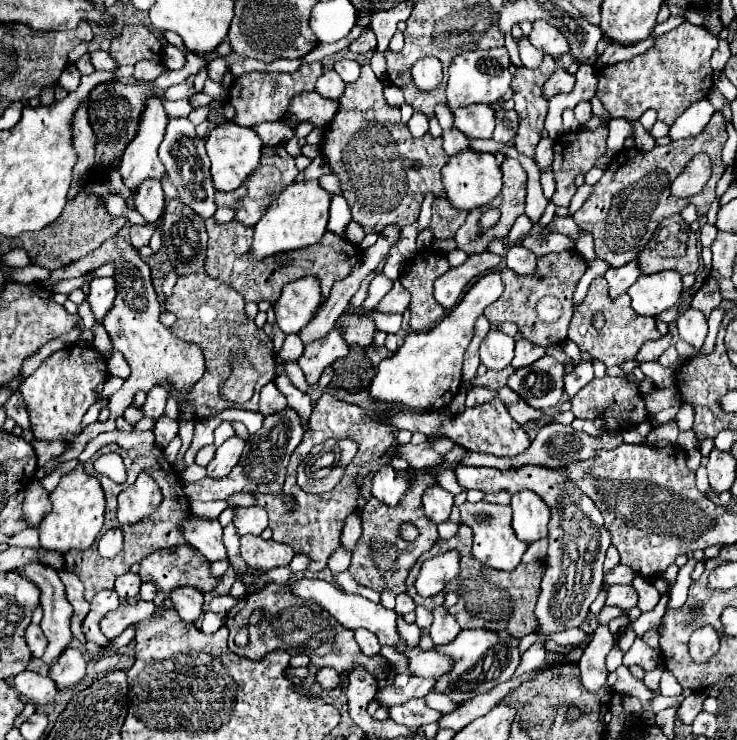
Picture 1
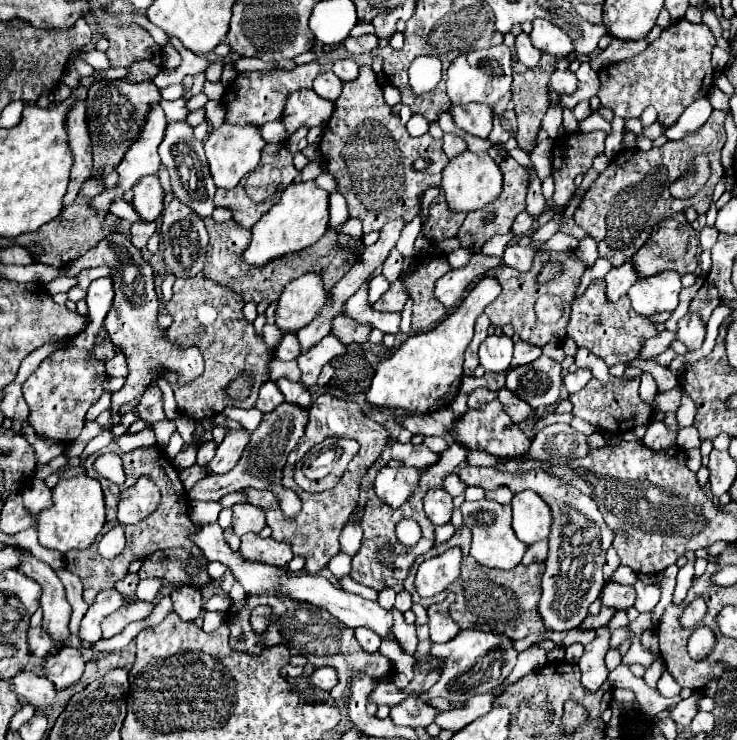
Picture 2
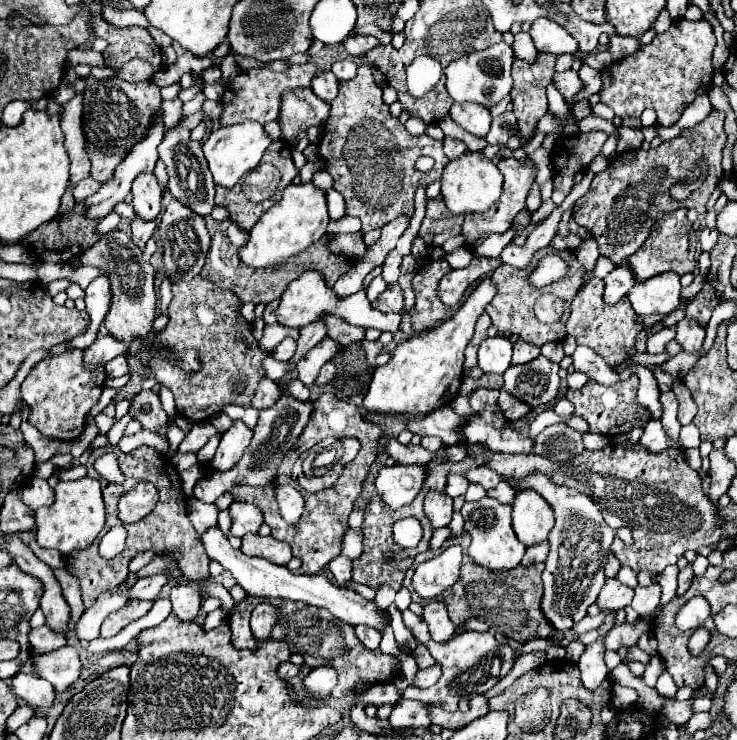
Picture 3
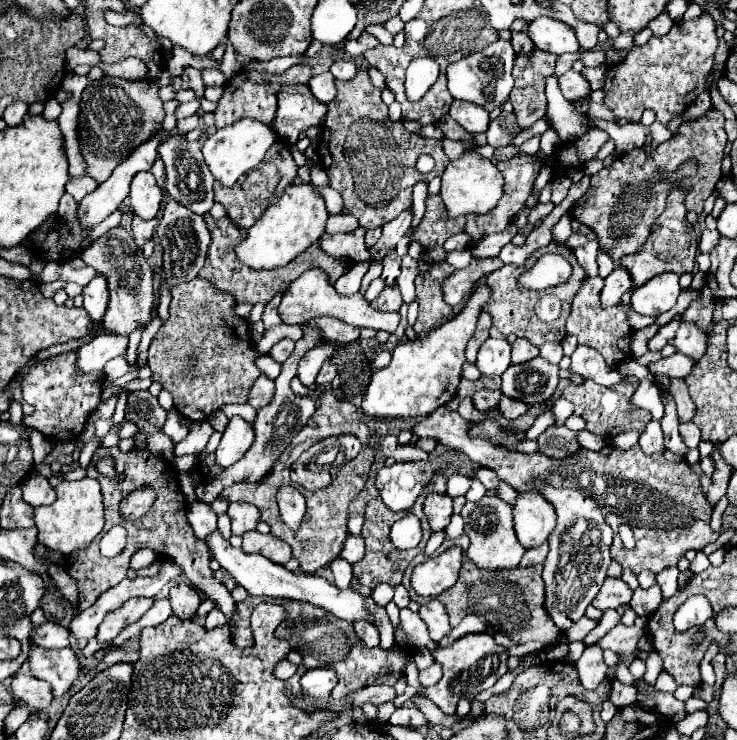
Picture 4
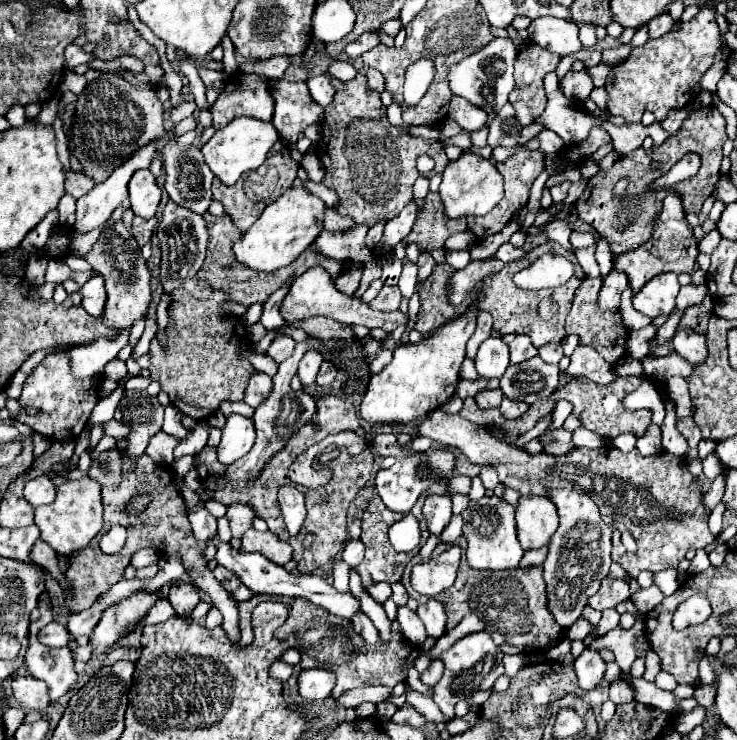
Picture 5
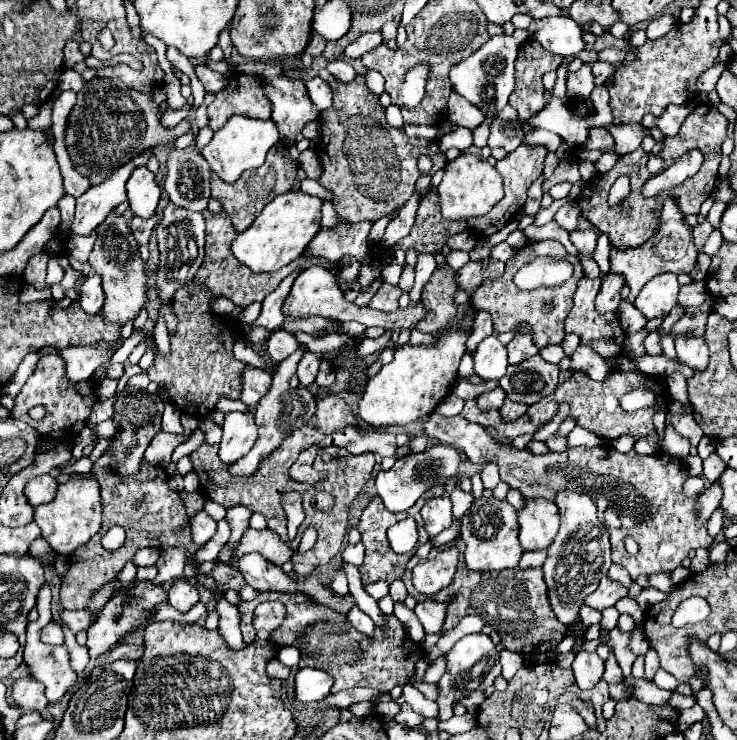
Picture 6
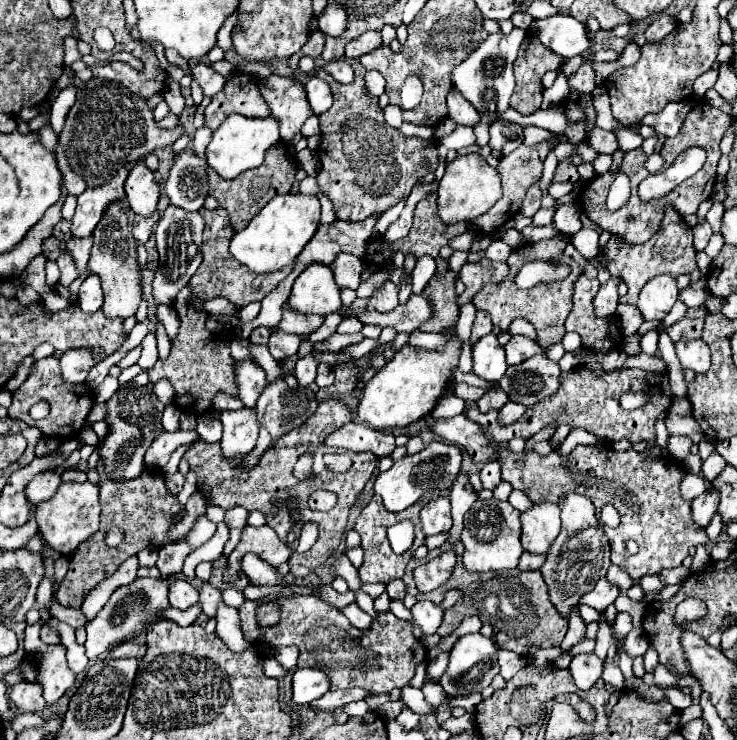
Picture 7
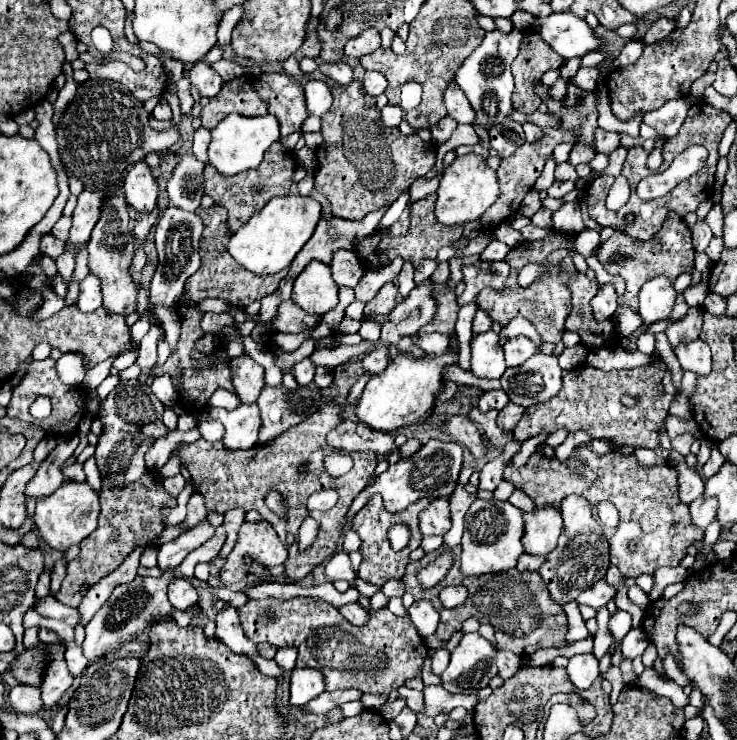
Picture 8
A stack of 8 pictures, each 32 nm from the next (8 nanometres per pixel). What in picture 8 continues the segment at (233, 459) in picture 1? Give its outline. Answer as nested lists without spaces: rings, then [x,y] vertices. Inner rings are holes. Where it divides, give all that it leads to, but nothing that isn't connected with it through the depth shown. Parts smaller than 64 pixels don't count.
[[[242,404],[236,410],[208,408],[193,413],[204,420],[220,420],[224,424],[222,444],[226,450],[248,450],[256,446],[260,430],[260,410],[256,404]]]

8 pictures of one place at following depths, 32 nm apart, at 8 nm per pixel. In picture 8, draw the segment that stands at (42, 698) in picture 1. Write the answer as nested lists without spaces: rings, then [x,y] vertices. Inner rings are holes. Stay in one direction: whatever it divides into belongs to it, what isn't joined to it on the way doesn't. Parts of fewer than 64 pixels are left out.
[[[18,684],[8,694],[8,704],[14,708],[14,712],[22,714],[36,714],[42,710],[42,698],[40,698],[40,686],[26,686]]]

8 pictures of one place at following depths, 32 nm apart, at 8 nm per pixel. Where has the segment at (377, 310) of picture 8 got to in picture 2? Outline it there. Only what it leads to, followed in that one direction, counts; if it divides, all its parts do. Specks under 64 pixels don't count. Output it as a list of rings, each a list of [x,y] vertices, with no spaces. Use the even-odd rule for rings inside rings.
[[[396,280],[396,282],[390,286],[390,290],[376,302],[374,310],[378,310],[378,312],[402,312],[406,300],[408,300],[406,288],[402,286],[400,280]]]

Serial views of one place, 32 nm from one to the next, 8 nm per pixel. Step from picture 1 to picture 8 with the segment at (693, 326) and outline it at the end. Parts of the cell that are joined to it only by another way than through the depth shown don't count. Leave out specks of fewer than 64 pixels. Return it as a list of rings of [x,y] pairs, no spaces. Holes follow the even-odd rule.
[[[702,340],[688,342],[688,344],[678,344],[676,346],[676,356],[678,356],[684,370],[690,370],[698,376],[706,376],[710,372],[710,366],[712,366],[710,348]]]

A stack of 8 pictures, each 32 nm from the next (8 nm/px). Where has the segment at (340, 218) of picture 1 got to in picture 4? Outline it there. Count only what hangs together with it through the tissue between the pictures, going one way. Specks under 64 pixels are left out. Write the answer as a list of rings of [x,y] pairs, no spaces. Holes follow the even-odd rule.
[[[316,188],[320,194],[322,194],[322,198],[326,200],[326,204],[328,204],[328,212],[332,214],[332,216],[336,216],[336,214],[342,214],[342,196],[334,190],[334,188]]]

